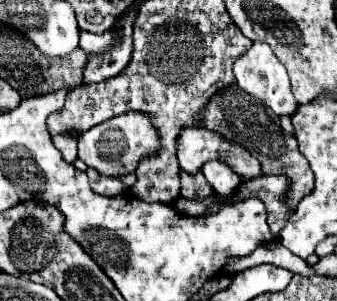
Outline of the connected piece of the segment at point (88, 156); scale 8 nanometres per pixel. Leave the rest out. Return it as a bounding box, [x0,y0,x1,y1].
[79,111,161,177]

